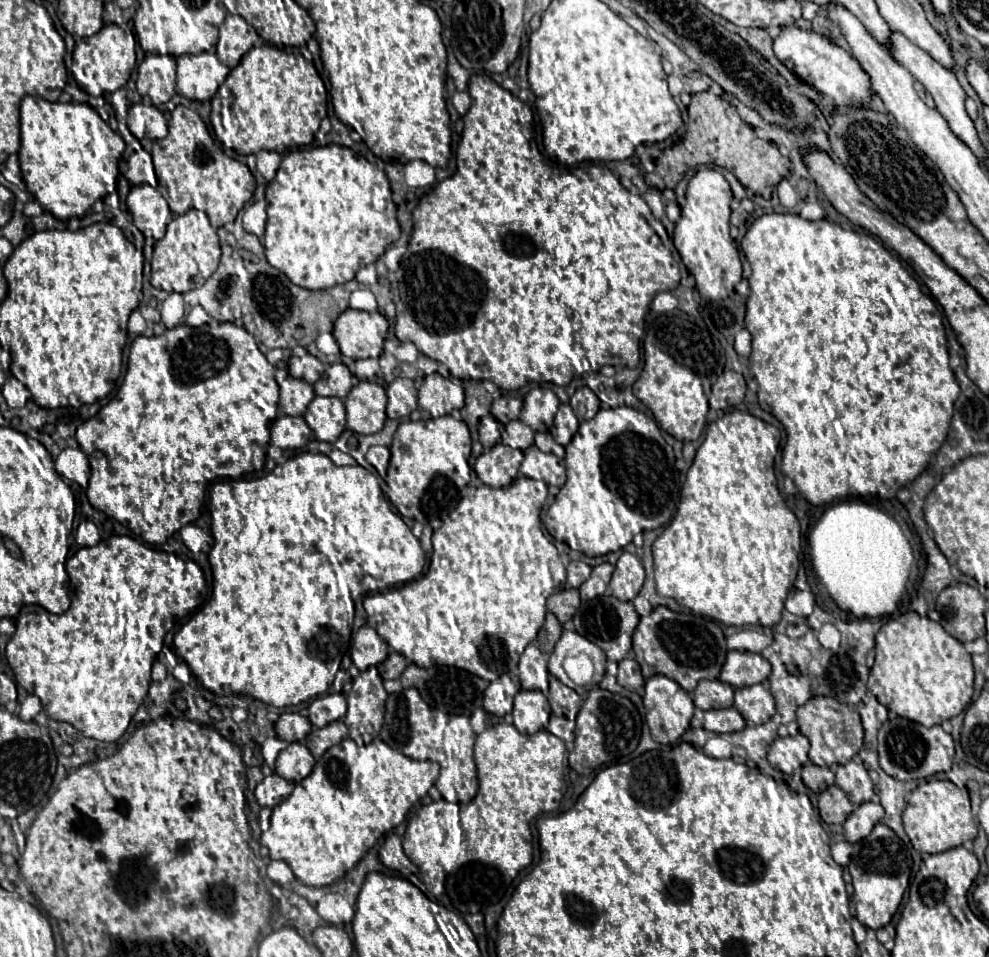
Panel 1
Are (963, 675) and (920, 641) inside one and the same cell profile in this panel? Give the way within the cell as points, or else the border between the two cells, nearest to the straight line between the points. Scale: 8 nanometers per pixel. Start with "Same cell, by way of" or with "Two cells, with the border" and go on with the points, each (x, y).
Same cell, by way of (938, 664)

